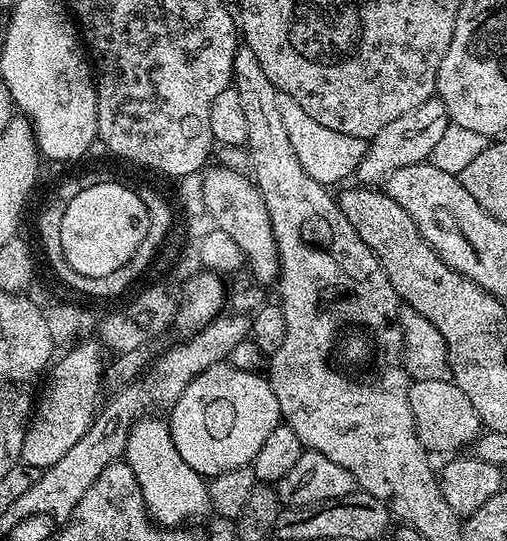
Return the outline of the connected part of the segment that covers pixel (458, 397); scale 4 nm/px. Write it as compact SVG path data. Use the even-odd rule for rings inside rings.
M447 378L445 380L416 380L410 386L410 405L412 406L412 414L414 415L414 424L418 428L418 437L422 445L426 447L427 453L434 452L450 452L446 454L454 454L465 446L473 445L483 431L482 419L476 414L476 410L472 410L472 402L468 402L464 390L456 387L453 380Z

